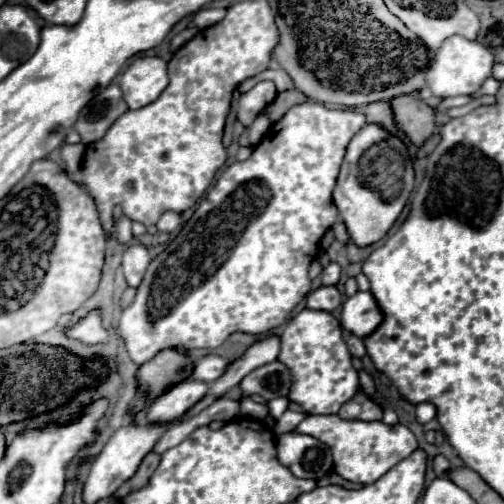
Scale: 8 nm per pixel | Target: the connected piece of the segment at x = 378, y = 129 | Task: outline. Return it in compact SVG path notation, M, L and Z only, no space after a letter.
M365 123L347 145L341 173L333 191L333 201L347 225L351 239L359 247L365 247L385 237L403 211L413 185L413 163L401 137L391 135L379 123Z

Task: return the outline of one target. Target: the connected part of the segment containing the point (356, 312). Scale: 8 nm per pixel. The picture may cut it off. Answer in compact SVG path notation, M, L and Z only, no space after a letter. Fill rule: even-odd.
M357 291L353 297L349 297L343 303L341 325L361 339L371 335L381 321L383 321L383 313L377 301L373 299L371 291Z

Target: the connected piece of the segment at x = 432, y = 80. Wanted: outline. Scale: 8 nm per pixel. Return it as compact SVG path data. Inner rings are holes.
M455 35L447 39L443 47L437 51L427 71L427 87L431 89L435 97L441 97L441 99L455 97L455 95L473 95L475 91L479 91L483 81L491 77L493 63L495 63L495 57L487 47L483 47L477 41L469 41L469 39Z

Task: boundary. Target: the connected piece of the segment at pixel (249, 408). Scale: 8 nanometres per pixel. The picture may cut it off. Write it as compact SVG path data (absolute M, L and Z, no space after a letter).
M243 397L241 399L241 413L243 413L243 417L264 420L268 416L269 410L267 404L260 404L250 397Z

